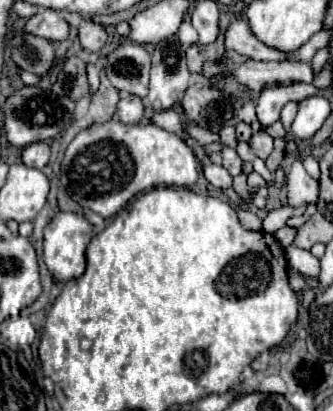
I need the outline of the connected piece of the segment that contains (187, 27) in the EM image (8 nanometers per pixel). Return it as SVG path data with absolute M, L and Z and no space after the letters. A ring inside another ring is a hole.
M188 19L182 21L182 25L180 25L180 29L178 29L178 39L180 39L182 45L186 45L186 47L190 47L192 43L198 41L198 33L196 33L196 29L190 25Z

